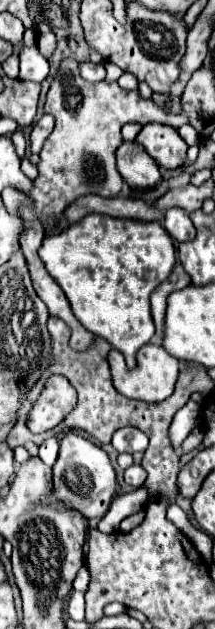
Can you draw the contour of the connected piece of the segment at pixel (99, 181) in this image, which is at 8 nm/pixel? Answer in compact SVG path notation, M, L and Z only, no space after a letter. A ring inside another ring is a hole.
M64 59L58 75L54 77L50 91L46 95L44 113L56 119L52 135L46 139L44 149L40 151L38 177L34 179L34 189L28 193L34 199L32 209L22 209L24 219L34 219L34 215L46 225L48 215L62 215L62 211L80 195L100 195L116 197L122 189L122 175L116 169L114 151L122 143L120 129L124 123L164 123L174 129L188 125L186 115L174 115L158 107L152 99L142 99L138 91L108 89L106 81L88 83L78 73L78 63L74 59ZM74 87L80 93L80 103L76 107L68 105L68 89Z

